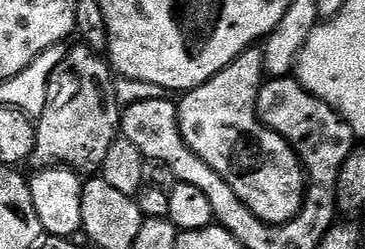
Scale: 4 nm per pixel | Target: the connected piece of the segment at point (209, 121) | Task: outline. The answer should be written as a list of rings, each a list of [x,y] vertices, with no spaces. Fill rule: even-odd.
[[[243,51],[227,68],[177,102],[177,123],[187,148],[229,185],[251,213],[271,226],[283,226],[305,202],[307,175],[289,142],[261,120],[259,99],[265,77],[262,51]]]

